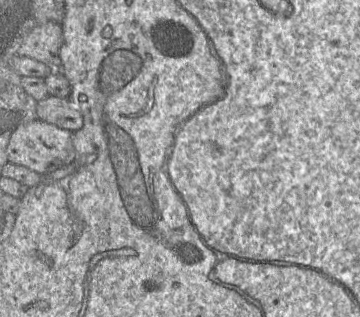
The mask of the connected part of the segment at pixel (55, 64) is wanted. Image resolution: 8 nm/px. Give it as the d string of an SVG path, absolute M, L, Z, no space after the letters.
M47 22L35 26L24 36L17 50L20 57L28 57L44 63L52 69L60 67L60 49L63 45L61 25Z

